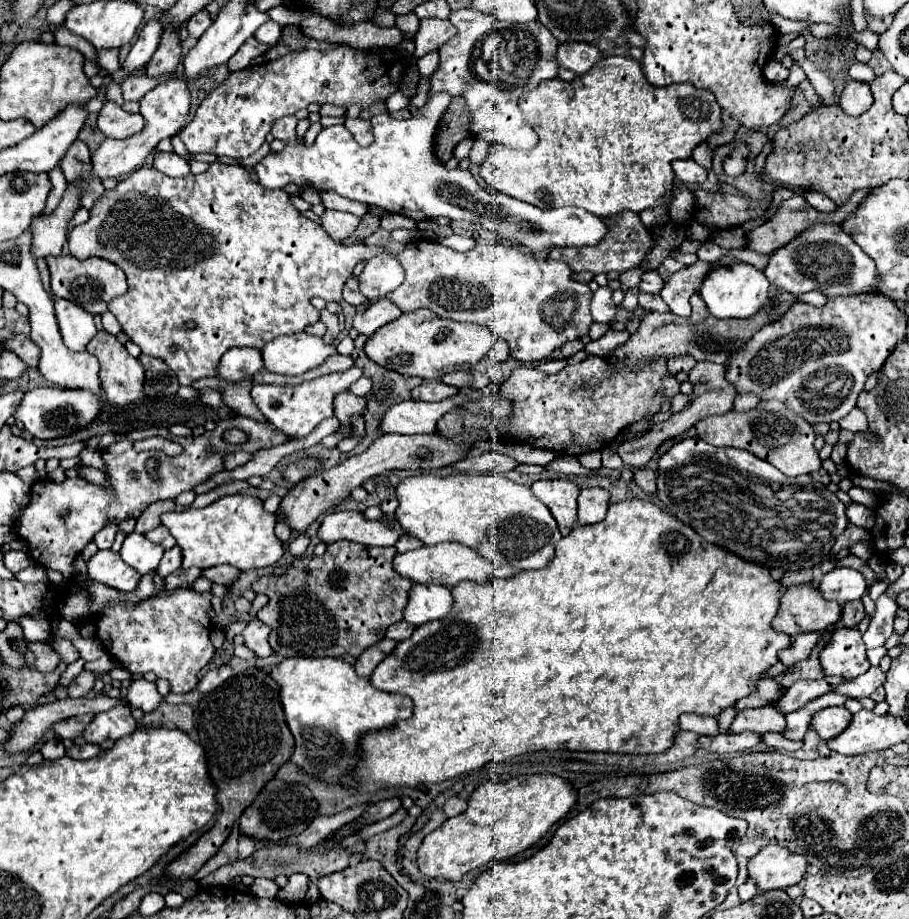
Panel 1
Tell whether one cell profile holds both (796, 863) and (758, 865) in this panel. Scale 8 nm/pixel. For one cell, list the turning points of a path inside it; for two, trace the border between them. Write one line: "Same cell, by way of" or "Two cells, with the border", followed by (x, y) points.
Same cell, by way of (777, 866)

